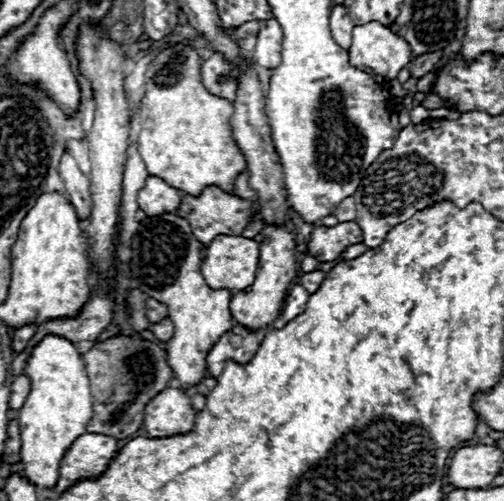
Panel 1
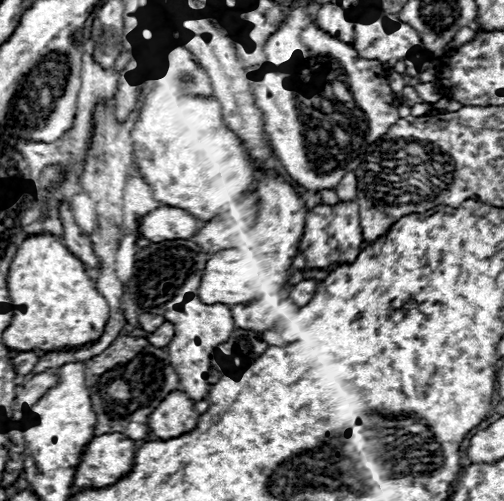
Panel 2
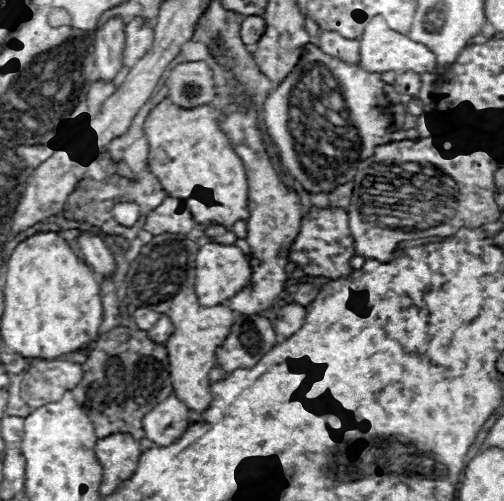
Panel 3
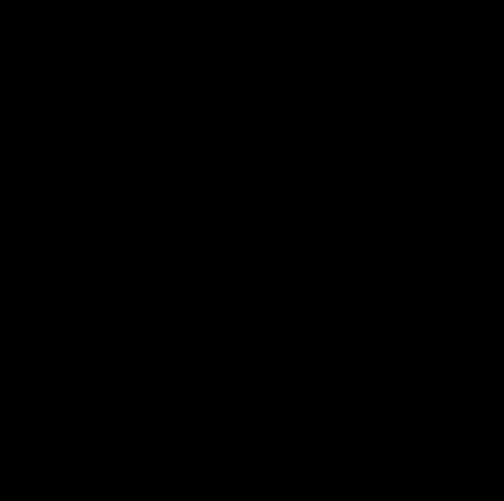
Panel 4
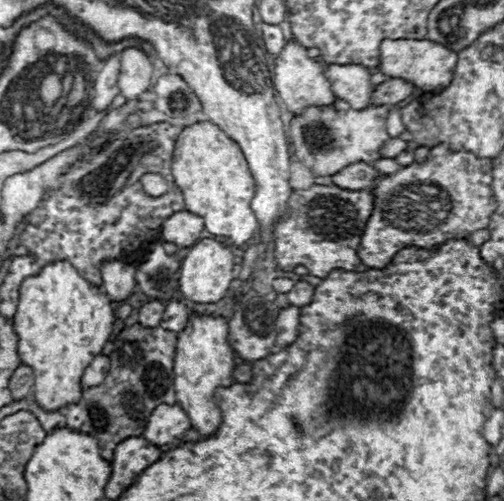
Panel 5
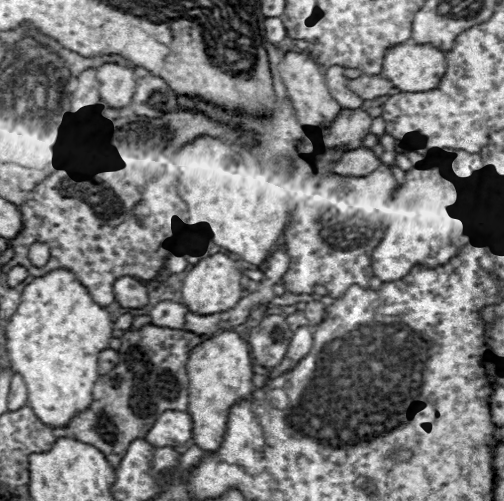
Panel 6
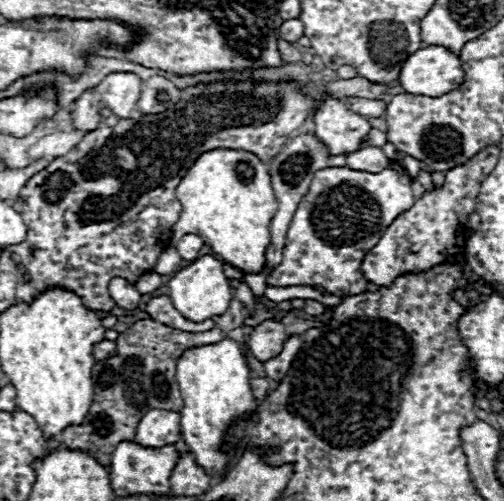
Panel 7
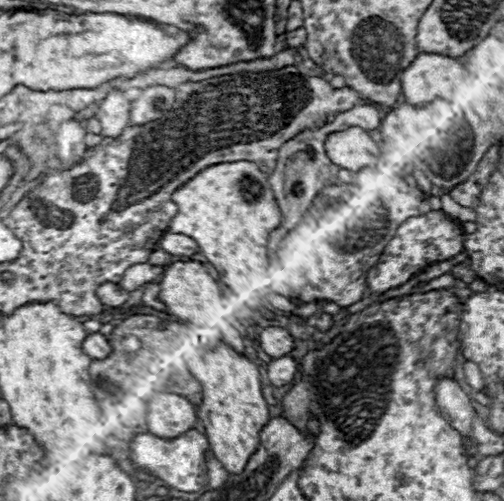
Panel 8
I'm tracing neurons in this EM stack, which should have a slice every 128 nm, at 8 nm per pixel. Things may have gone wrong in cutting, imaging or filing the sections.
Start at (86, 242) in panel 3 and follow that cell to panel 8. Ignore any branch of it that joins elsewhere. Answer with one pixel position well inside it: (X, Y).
(113, 296)

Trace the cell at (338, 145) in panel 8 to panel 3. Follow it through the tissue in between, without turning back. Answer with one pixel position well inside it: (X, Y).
(279, 50)

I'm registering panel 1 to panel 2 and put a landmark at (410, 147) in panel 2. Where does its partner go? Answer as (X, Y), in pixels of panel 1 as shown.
(410, 162)

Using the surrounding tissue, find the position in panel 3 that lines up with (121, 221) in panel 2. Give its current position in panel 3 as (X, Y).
(122, 202)

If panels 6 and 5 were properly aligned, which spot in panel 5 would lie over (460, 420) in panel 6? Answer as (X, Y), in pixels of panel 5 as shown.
(453, 425)

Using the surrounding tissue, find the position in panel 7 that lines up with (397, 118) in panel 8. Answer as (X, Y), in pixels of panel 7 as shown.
(401, 107)

